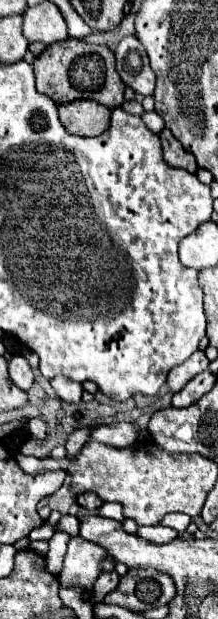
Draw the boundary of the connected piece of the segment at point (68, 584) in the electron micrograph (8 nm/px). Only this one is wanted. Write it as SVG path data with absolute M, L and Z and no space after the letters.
M81 536L69 540L65 554L63 570L57 576L63 588L71 588L77 594L83 594L87 600L93 598L93 584L101 574L101 562L109 560L107 550L95 542L89 542Z

